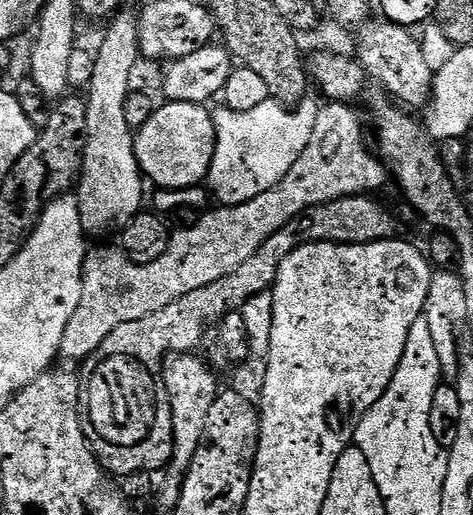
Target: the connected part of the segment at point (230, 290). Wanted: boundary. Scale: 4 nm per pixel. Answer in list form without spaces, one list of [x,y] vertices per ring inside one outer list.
[[[373,195],[345,196],[311,208],[309,212],[298,217],[296,223],[291,222],[281,228],[240,270],[220,278],[220,282],[212,282],[212,286],[192,290],[192,294],[184,294],[172,306],[164,306],[164,310],[156,310],[156,314],[148,314],[148,318],[136,318],[136,322],[124,322],[124,326],[116,326],[108,338],[104,338],[102,347],[96,356],[105,362],[108,354],[118,352],[129,354],[136,360],[146,363],[149,372],[159,377],[164,372],[164,361],[168,354],[190,354],[198,347],[207,327],[217,325],[230,312],[241,310],[253,296],[261,292],[270,292],[276,282],[276,274],[280,270],[280,262],[292,254],[299,244],[330,240],[334,244],[371,244],[381,240],[392,240],[399,235],[398,220]]]

